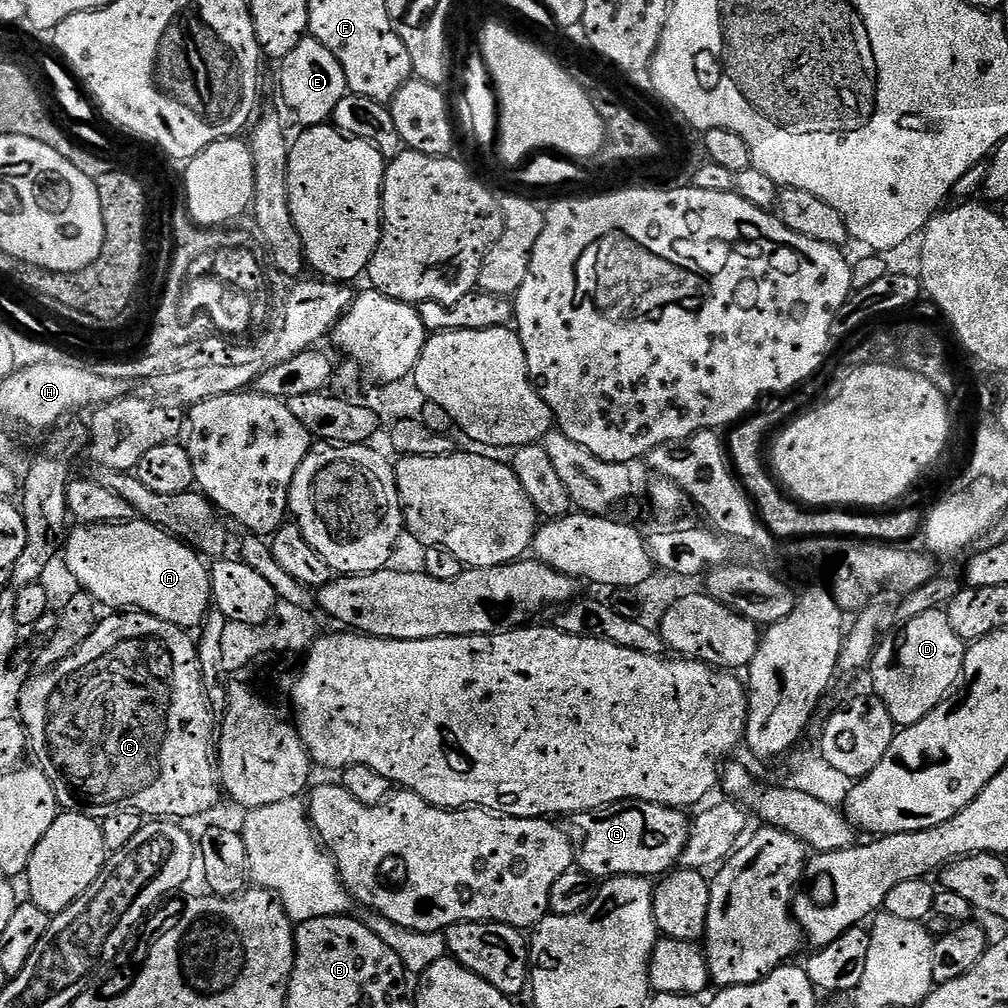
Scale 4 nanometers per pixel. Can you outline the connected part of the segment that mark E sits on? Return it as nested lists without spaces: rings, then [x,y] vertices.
[[[305,38],[286,54],[284,60],[279,61],[280,68],[280,96],[284,104],[301,120],[301,125],[315,126],[331,121],[338,102],[349,94],[346,74],[342,74],[342,66],[322,42]]]

